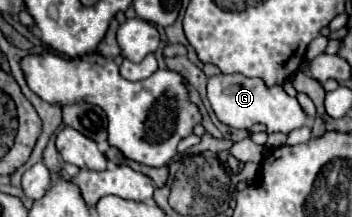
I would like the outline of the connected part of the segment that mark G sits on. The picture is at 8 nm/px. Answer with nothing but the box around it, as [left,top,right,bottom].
[208,74,308,132]

